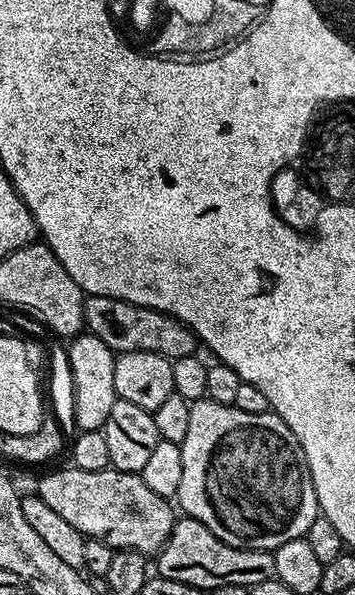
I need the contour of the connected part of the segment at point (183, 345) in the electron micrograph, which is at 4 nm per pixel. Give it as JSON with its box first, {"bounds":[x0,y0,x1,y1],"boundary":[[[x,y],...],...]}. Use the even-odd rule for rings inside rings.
{"bounds":[83,294,199,360],"boundary":[[[95,294],[89,295],[83,306],[85,329],[95,334],[100,340],[104,340],[104,344],[108,344],[108,348],[118,354],[156,352],[160,356],[173,360],[199,353],[198,337],[183,322],[176,320],[170,314]]]}

